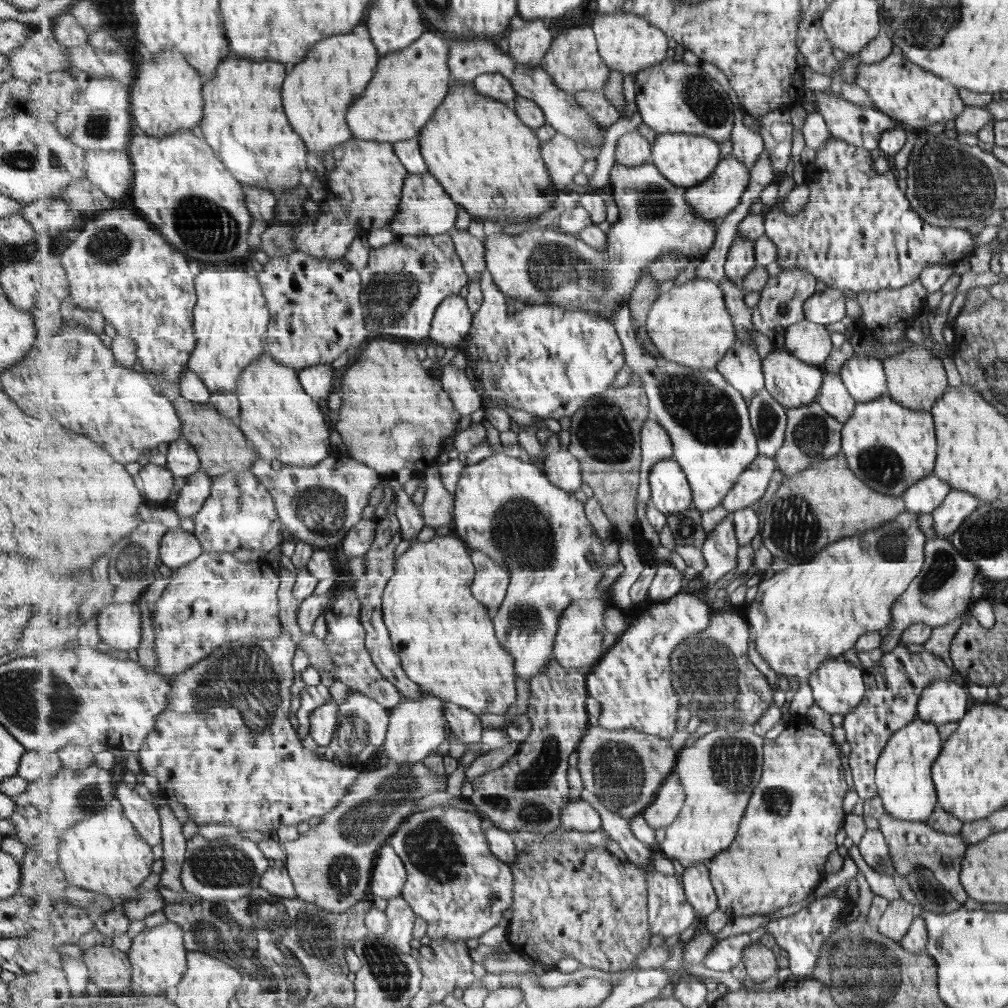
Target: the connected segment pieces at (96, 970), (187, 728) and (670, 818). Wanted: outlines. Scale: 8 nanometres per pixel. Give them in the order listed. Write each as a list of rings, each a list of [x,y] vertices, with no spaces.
[[[103,944],[95,945],[83,952],[90,978],[102,990],[121,995],[131,986],[133,964],[128,953]]]
[[[281,629],[279,637],[274,640],[266,640],[261,637],[258,640],[255,638],[246,638],[239,644],[229,644],[217,649],[207,659],[195,664],[193,667],[187,668],[182,674],[173,675],[169,678],[171,684],[170,704],[165,712],[158,716],[155,731],[146,738],[146,743],[139,750],[139,763],[142,770],[150,775],[159,778],[161,781],[162,794],[171,800],[176,800],[185,806],[185,810],[189,814],[189,820],[195,821],[197,824],[221,824],[233,825],[247,830],[260,830],[273,836],[281,826],[301,824],[311,820],[311,818],[323,818],[329,814],[337,804],[341,804],[342,800],[351,792],[351,788],[355,785],[361,774],[361,767],[345,767],[341,764],[335,764],[332,760],[325,760],[319,756],[316,751],[311,751],[301,744],[301,739],[298,737],[298,732],[293,728],[293,724],[289,722],[291,715],[291,686],[295,682],[297,673],[294,669],[294,659],[299,650],[299,645],[295,644],[293,636],[285,630]]]
[[[673,771],[661,788],[653,803],[643,812],[649,825],[656,828],[667,828],[680,815],[687,800],[685,785],[681,783],[681,775]]]

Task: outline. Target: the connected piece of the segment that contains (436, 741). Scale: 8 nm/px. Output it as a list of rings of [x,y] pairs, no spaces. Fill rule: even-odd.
[[[423,691],[423,700],[404,699],[399,706],[390,711],[390,728],[387,740],[382,746],[388,760],[397,760],[399,764],[415,764],[431,756],[431,751],[437,750],[449,732],[449,724],[445,711],[447,702],[431,692]]]

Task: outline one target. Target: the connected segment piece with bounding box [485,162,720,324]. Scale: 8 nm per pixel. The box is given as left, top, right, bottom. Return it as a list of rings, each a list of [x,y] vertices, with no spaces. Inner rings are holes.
[[[650,162],[627,167],[616,164],[610,173],[611,194],[619,205],[619,222],[611,225],[607,232],[609,247],[603,253],[595,251],[577,236],[556,228],[529,228],[510,236],[503,234],[499,225],[496,231],[485,238],[485,260],[489,272],[494,276],[510,300],[519,300],[527,305],[559,305],[567,311],[595,311],[615,324],[615,311],[621,303],[631,301],[631,293],[639,286],[643,270],[661,255],[681,252],[689,258],[701,258],[714,247],[719,233],[719,220],[705,220],[687,202],[687,189],[673,184]]]

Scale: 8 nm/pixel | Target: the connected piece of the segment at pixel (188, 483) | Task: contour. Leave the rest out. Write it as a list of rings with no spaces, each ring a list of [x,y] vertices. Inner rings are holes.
[[[202,470],[184,480],[172,509],[179,516],[193,517],[212,495],[212,477]]]

